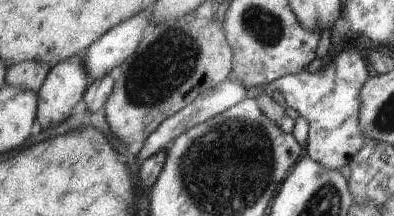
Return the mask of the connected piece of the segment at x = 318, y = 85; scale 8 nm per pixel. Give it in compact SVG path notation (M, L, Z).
M347 47L336 55L327 66L321 66L314 72L301 71L283 75L270 82L265 92L271 95L279 90L287 106L298 112L300 132L311 160L338 170L349 164L365 143L358 123L358 110L361 108L358 94L369 78L369 70L365 56L361 56L361 50Z

